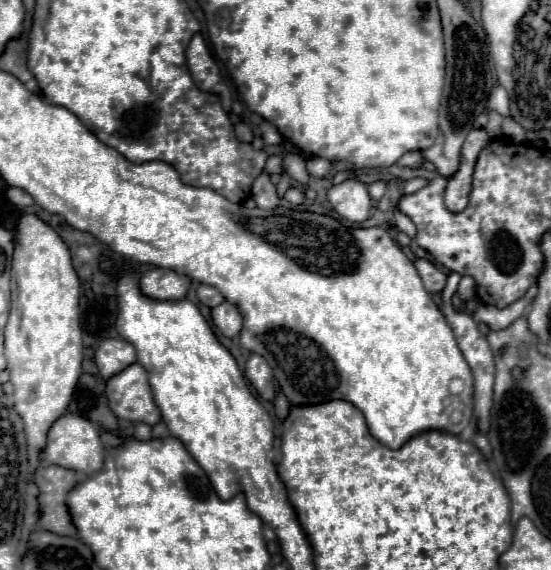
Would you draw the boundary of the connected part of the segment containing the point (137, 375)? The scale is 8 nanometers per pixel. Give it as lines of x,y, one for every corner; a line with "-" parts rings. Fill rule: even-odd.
132,363
106,381
106,397
116,417
144,421
148,425
160,421
160,411
154,403
146,369
138,363

